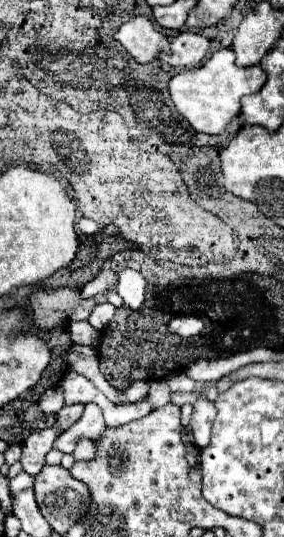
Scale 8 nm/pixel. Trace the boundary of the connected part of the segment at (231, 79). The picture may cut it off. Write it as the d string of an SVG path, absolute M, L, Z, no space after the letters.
M219 49L211 55L211 59L205 65L175 75L169 81L169 93L177 111L191 123L195 131L207 135L219 135L229 125L229 121L235 115L239 115L241 109L239 99L243 95L257 93L265 85L265 79L267 75L261 69L261 65L237 67L233 49Z

